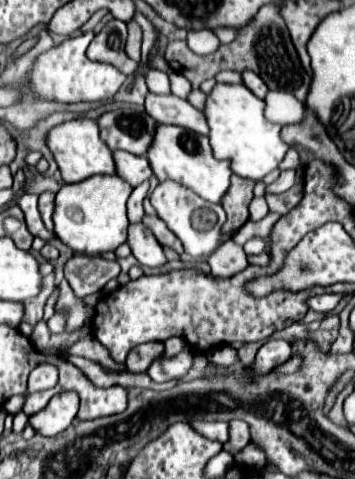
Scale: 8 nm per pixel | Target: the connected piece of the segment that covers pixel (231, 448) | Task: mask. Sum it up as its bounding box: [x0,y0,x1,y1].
[224,423,250,455]

